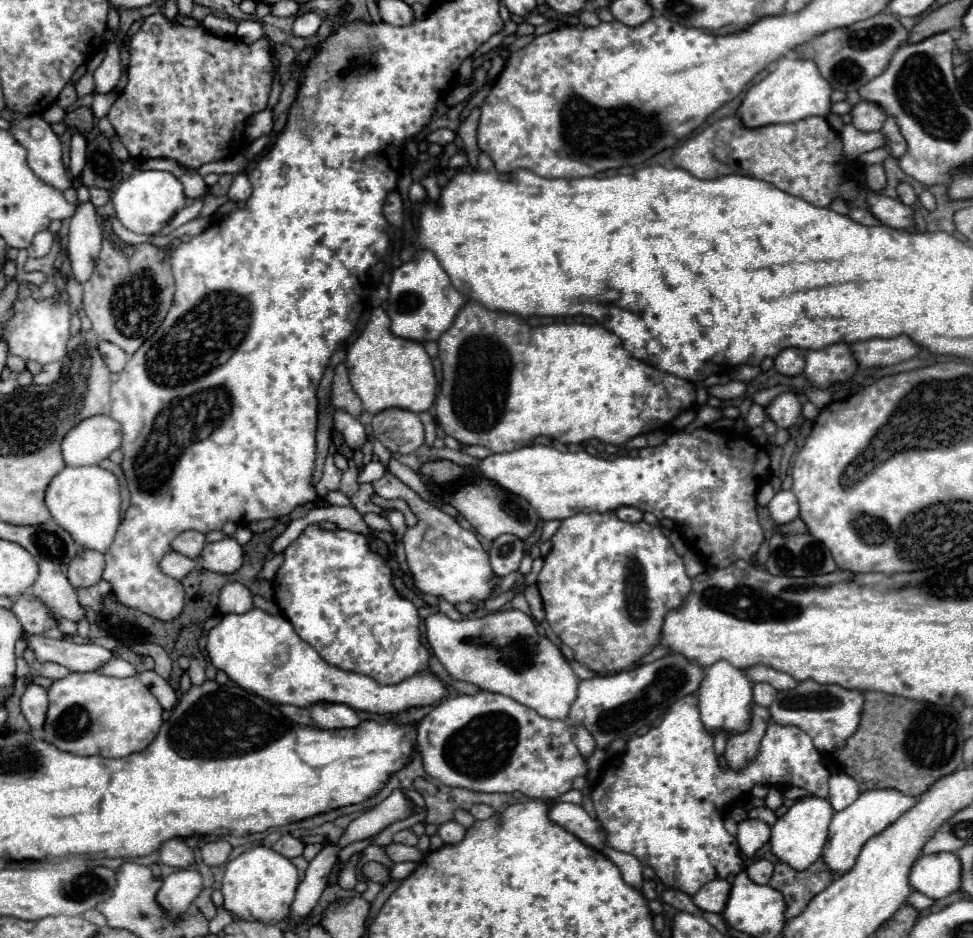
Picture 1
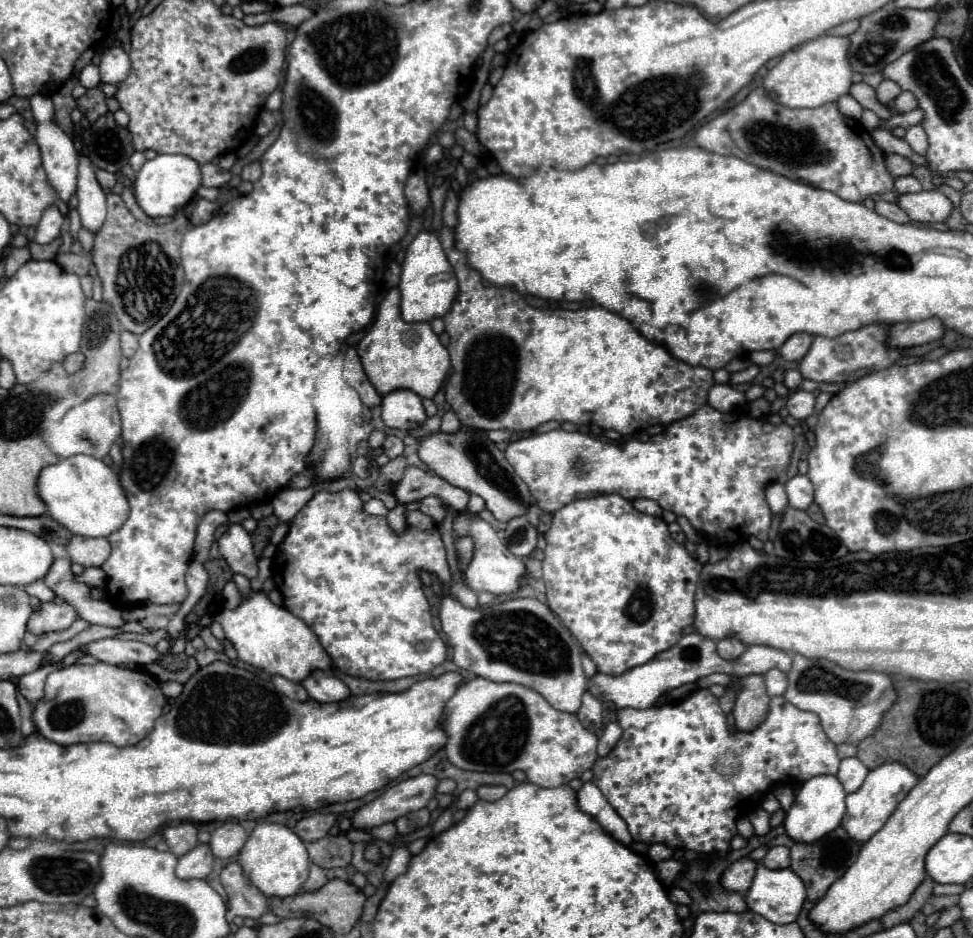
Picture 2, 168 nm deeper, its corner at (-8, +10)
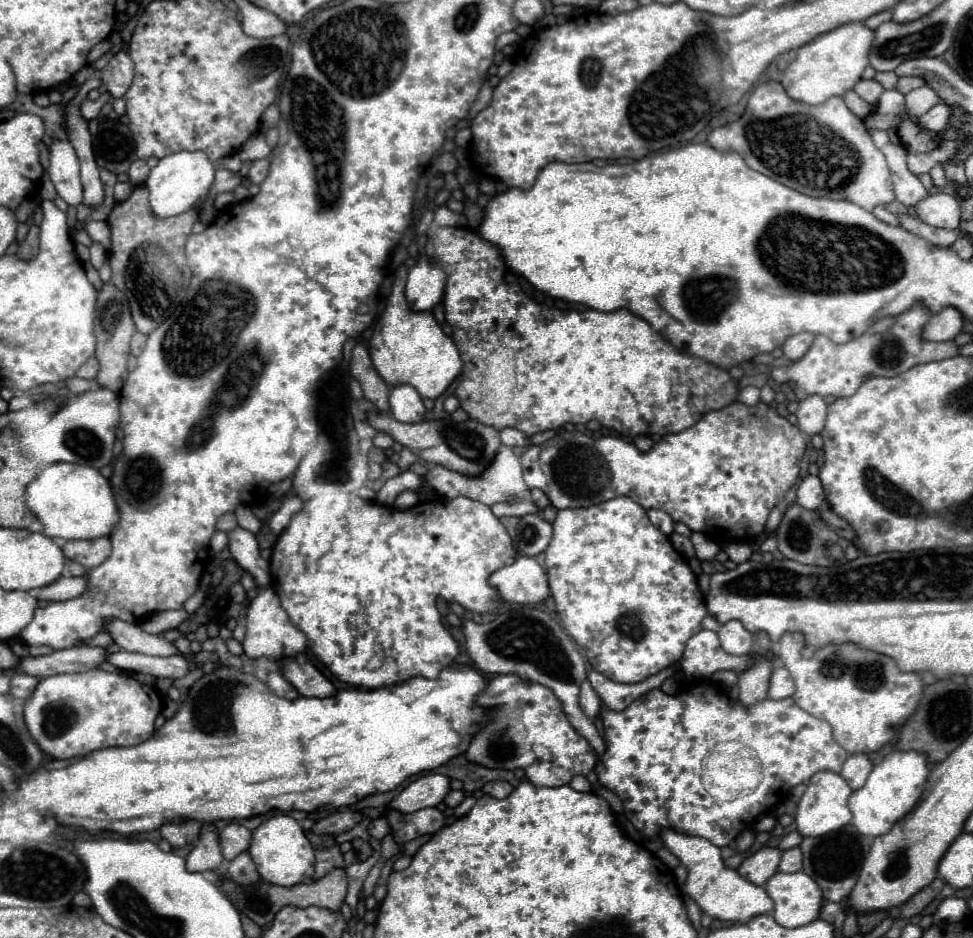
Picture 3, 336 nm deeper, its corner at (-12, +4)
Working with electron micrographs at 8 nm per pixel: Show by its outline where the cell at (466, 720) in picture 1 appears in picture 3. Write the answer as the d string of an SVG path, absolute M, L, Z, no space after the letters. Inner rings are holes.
M511 674L493 676L485 690L477 696L475 704L489 712L489 720L481 724L481 730L473 736L465 752L469 762L485 768L521 768L525 770L527 780L531 780L535 786L547 788L569 784L575 774L587 776L595 768L595 750L569 724L559 700L549 688L525 682Z

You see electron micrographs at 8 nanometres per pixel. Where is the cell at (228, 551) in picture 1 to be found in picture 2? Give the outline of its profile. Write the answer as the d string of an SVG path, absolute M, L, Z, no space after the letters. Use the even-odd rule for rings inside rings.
M229 524L229 530L219 538L219 552L231 566L233 574L247 578L257 576L257 556L249 532L241 524Z

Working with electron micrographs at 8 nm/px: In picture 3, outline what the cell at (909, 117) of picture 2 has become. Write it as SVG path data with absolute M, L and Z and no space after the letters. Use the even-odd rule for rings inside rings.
M939 102L939 104L937 104L935 108L931 108L927 114L923 114L921 118L917 118L917 124L919 124L921 128L941 132L941 130L947 126L947 122L949 122L949 114L951 114L949 106L943 104L943 102Z

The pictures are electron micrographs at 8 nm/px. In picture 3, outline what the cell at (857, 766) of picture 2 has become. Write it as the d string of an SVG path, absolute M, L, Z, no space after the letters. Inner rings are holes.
M851 754L847 758L847 762L843 764L841 776L855 790L855 788L861 788L867 782L867 776L871 774L871 768L873 768L873 764L865 754Z

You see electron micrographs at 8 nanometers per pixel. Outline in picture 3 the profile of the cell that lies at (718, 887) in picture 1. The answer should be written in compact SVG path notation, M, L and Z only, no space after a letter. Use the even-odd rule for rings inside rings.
M765 846L759 852L747 856L737 872L743 872L743 876L747 876L747 880L751 880L753 884L765 884L777 872L779 858L781 850Z

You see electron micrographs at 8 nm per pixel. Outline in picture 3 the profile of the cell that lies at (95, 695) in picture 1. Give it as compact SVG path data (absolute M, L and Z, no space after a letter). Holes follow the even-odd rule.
M87 670L77 674L57 674L43 678L25 704L25 724L51 758L75 758L109 746L143 744L155 732L155 718L163 708L155 688L137 682L131 676L105 670Z

